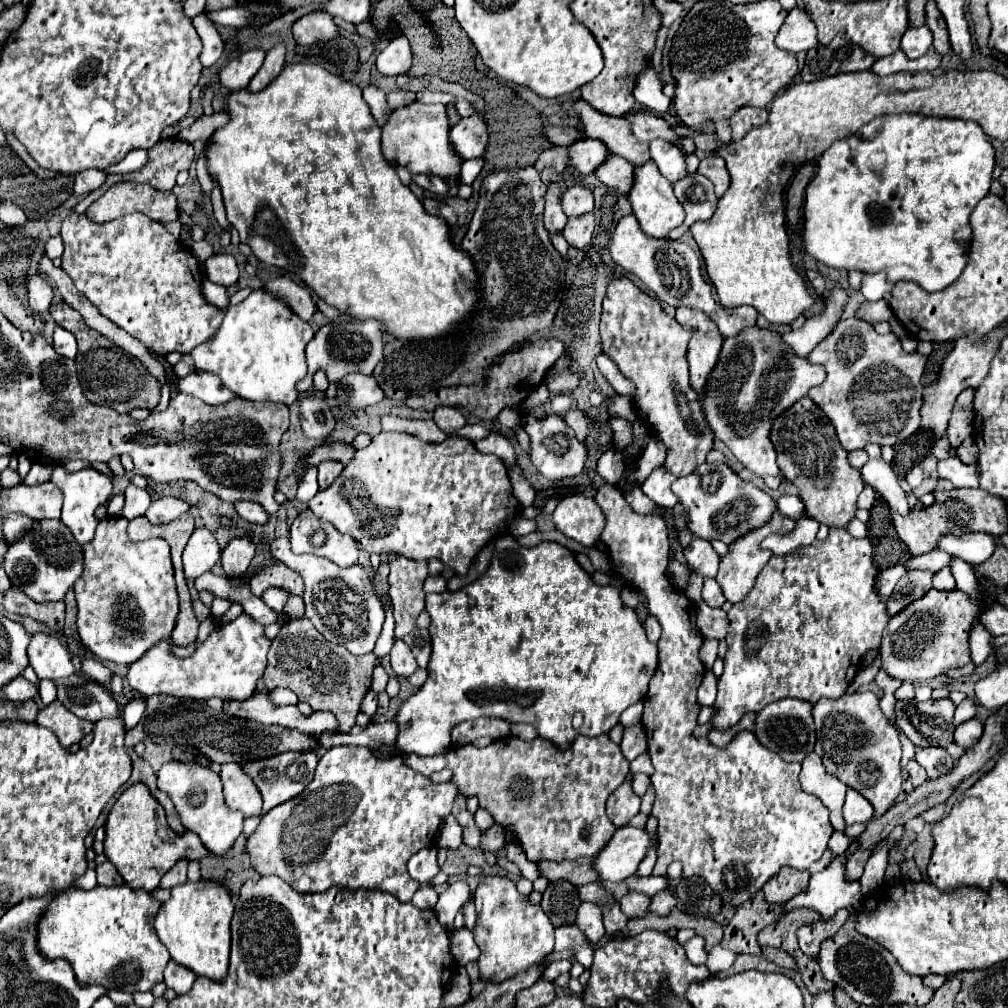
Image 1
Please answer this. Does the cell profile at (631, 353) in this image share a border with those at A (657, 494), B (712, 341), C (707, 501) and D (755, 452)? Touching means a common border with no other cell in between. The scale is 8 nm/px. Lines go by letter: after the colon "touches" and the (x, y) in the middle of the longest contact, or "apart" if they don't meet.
A: touches (671, 471)
B: touches (686, 359)
C: touches (692, 471)
D: touches (708, 423)

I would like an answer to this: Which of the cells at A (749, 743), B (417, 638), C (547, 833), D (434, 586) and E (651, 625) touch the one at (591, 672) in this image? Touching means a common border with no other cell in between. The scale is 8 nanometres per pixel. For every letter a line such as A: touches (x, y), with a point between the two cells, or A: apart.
A: touches (655, 672)
B: touches (431, 648)
C: touches (573, 742)
D: touches (435, 593)
E: touches (646, 635)

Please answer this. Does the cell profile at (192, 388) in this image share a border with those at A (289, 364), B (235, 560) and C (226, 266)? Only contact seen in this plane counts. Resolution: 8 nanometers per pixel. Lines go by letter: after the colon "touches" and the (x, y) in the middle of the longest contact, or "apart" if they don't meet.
A: touches (219, 379)
B: apart
C: apart

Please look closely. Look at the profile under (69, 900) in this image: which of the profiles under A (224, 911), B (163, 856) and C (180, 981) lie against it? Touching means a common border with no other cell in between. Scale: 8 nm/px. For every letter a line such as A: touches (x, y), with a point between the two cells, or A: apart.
A: touches (157, 934)
B: touches (136, 889)
C: touches (164, 969)

